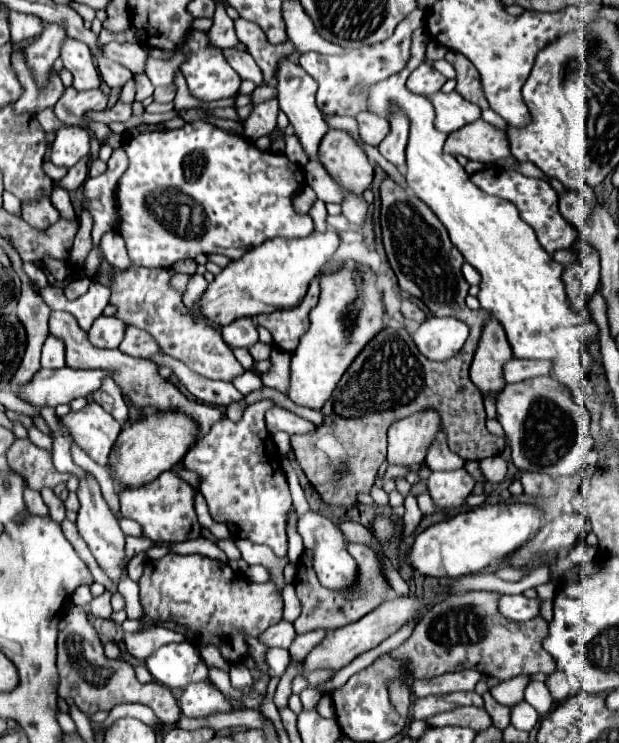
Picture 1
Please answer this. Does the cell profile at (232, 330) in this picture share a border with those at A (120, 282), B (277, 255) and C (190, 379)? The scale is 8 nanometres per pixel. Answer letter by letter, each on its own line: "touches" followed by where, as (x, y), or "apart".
A: touches (223, 339)
B: touches (237, 319)
C: apart

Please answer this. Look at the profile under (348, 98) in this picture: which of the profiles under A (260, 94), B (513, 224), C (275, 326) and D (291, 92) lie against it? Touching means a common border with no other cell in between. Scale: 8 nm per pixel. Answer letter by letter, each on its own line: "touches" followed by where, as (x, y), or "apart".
A: apart
B: touches (397, 71)
C: apart
D: touches (317, 87)

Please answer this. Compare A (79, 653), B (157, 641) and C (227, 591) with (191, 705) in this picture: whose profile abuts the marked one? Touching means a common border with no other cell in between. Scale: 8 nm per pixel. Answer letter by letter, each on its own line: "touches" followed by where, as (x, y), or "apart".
A: touches (179, 705)
B: apart
C: apart

